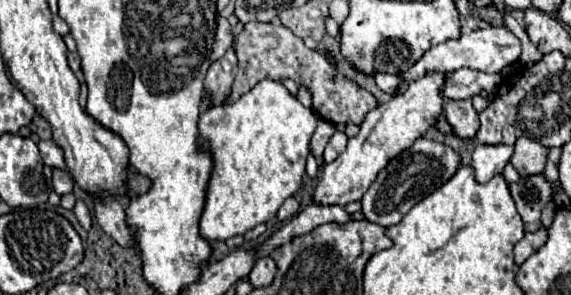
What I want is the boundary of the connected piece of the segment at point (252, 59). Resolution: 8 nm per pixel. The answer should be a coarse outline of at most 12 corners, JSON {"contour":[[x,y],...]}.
{"contour":[[275,23],[235,37],[239,73],[227,103],[261,79],[293,79],[313,111],[361,125],[377,107],[303,39]]}

